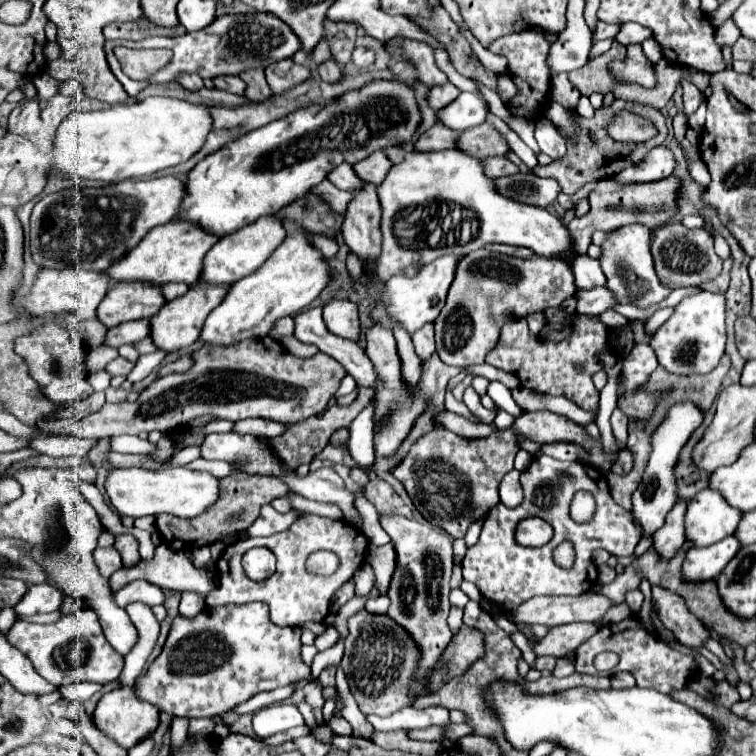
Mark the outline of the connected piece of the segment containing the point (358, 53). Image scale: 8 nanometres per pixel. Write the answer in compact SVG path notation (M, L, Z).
M356 47L354 49L354 55L352 55L352 63L358 67L358 69L366 69L374 63L376 59L376 51L374 49L368 49L368 47Z

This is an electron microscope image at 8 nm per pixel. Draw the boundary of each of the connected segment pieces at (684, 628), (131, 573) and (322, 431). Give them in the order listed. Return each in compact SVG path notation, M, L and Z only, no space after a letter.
M652 585L652 599L656 601L658 615L664 627L670 629L676 635L676 639L680 639L680 643L702 647L702 641L708 637L708 631L702 627L698 617L694 617L688 611L680 595L658 585Z
M166 543L158 545L156 547L156 553L152 559L140 559L134 567L120 567L112 577L110 577L110 585L112 589L122 589L124 585L128 585L130 581L136 581L136 579L142 579L142 581L148 581L148 583L154 583L162 589L196 589L196 593L204 593L204 597L214 589L214 581L216 581L216 573L214 571L204 571L204 569L196 569L184 555L184 551L172 551Z
M360 389L356 401L350 407L342 407L342 405L332 405L330 409L326 409L320 417L308 417L300 423L290 425L280 437L272 439L272 445L276 445L276 453L280 453L280 457L284 457L284 465L288 465L288 469L300 467L302 463L310 463L314 459L314 455L318 455L328 443L334 431L342 429L342 427L350 427L350 423L356 419L356 415L360 413L360 409L364 409L364 405L368 405L368 401L372 399L372 389Z

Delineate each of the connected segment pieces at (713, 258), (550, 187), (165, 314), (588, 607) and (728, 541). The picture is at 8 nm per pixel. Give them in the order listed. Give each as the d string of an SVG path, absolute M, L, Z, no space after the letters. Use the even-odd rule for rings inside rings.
M672 223L656 229L652 239L652 257L658 279L664 287L692 287L712 281L722 271L722 259L714 253L714 239L706 229L688 229L682 223Z
M510 175L494 179L496 187L504 197L510 197L512 201L528 203L528 205L550 205L556 201L558 193L562 191L560 183L556 179L542 179L536 175Z
M194 283L188 293L168 301L164 305L164 309L160 309L160 313L156 313L152 317L152 339L154 343L168 351L168 353L174 353L178 349L186 349L190 347L198 337L200 337L200 331L204 327L204 321L208 317L208 313L220 305L228 293L230 285L212 285L212 283Z
M582 593L576 597L532 597L520 609L504 613L512 623L542 623L546 627L566 625L574 621L590 621L598 625L600 617L614 603L600 593Z
M730 535L714 545L690 549L684 561L684 577L688 581L708 581L718 577L740 547L740 541Z

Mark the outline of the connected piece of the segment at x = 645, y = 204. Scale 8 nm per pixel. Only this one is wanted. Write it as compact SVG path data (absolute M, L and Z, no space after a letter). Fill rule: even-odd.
M668 177L668 179L652 181L652 183L628 183L628 185L622 185L614 179L598 181L596 189L588 195L590 211L584 217L574 217L568 225L570 239L572 239L572 251L576 255L586 253L594 231L612 231L614 227L618 229L630 223L640 223L648 229L656 229L668 223L678 213L678 193L680 193L678 177Z

